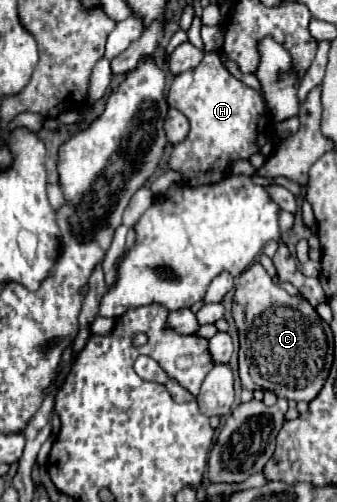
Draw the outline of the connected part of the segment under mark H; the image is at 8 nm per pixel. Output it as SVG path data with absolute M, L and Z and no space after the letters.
M217 52L205 54L197 68L173 80L167 94L167 104L183 112L191 126L187 138L173 146L169 168L181 174L181 184L193 188L225 178L231 164L237 160L249 160L261 150L261 142L269 140L271 136L263 96L233 78L221 64Z

